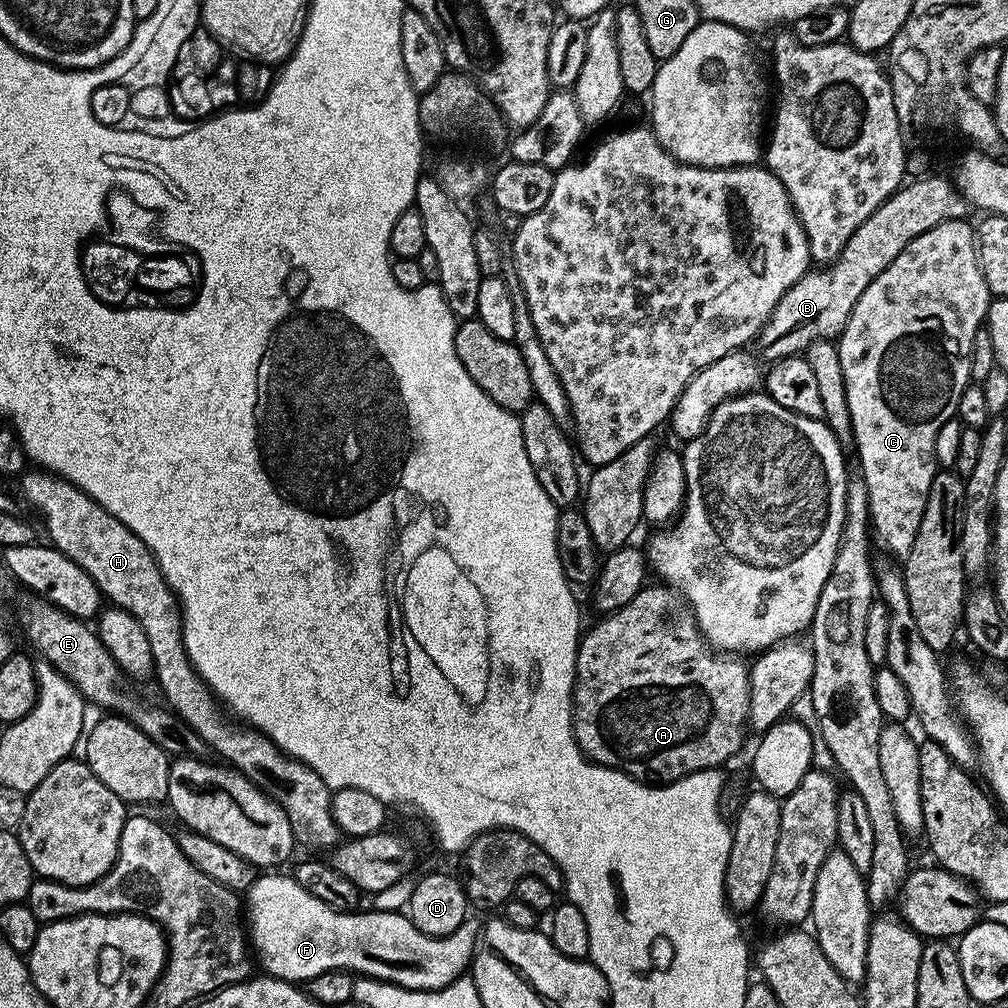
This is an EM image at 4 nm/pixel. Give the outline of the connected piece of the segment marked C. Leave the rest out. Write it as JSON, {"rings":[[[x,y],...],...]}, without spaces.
{"rings":[[[967,219],[947,220],[930,230],[926,230],[926,234],[918,234],[918,238],[911,240],[902,250],[902,254],[898,254],[898,258],[894,258],[894,262],[890,262],[890,266],[886,266],[886,270],[882,270],[882,274],[878,274],[878,278],[874,278],[874,282],[870,282],[870,286],[866,286],[866,290],[862,290],[862,298],[858,298],[858,302],[836,344],[845,380],[845,396],[852,423],[854,450],[856,450],[857,458],[860,459],[858,472],[864,477],[866,490],[870,494],[870,532],[875,543],[877,540],[890,555],[897,556],[897,558],[908,555],[910,546],[914,546],[918,526],[922,526],[922,514],[926,510],[926,498],[930,494],[930,482],[934,482],[938,471],[936,455],[934,454],[934,438],[938,436],[938,430],[942,430],[944,423],[956,416],[958,398],[962,398],[962,390],[966,390],[966,386],[972,380],[970,354],[974,346],[974,334],[987,321],[988,306],[994,299],[992,292],[986,286],[986,278],[980,269],[977,233],[974,231],[973,225],[971,228],[968,223]]]}

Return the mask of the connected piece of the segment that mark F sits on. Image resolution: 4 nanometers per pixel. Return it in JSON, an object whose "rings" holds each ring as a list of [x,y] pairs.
{"rings":[[[275,872],[261,875],[255,883],[251,885],[246,893],[246,910],[250,912],[248,917],[248,930],[250,933],[250,942],[253,949],[258,952],[261,964],[265,967],[265,973],[271,975],[278,980],[286,980],[289,983],[300,984],[306,982],[318,974],[329,972],[330,970],[340,970],[342,972],[351,972],[359,974],[361,977],[372,977],[376,980],[384,980],[386,983],[398,984],[401,987],[409,988],[416,991],[434,991],[436,988],[442,988],[454,982],[460,976],[465,975],[469,971],[473,956],[478,951],[478,937],[482,931],[481,925],[475,924],[472,918],[465,920],[462,926],[458,926],[458,930],[454,930],[454,934],[449,936],[431,936],[430,934],[422,934],[422,930],[418,930],[418,926],[414,926],[414,922],[403,911],[400,912],[363,912],[357,910],[354,912],[339,912],[336,908],[326,906],[318,898],[314,898],[308,891],[303,890],[302,886],[297,883],[295,877],[291,875],[280,876]]]}

